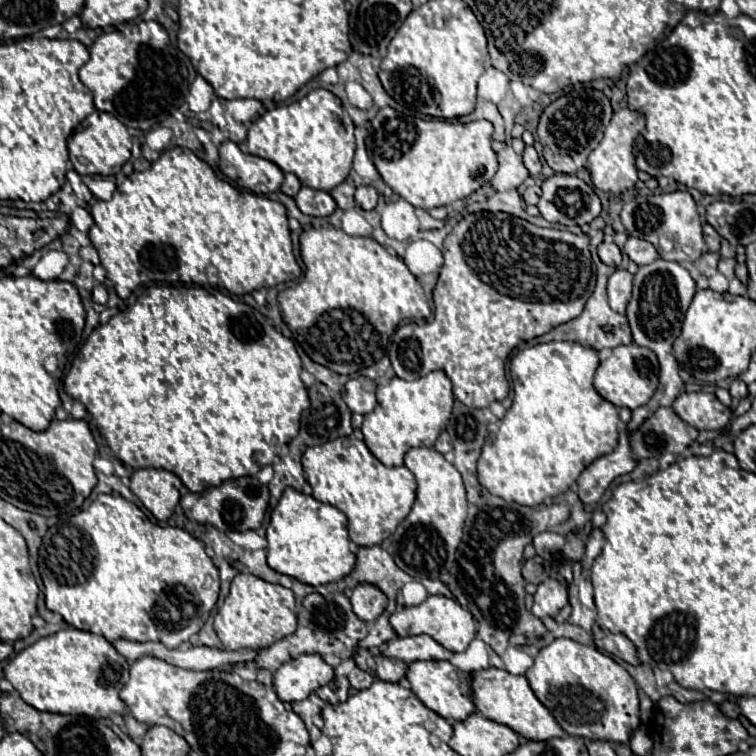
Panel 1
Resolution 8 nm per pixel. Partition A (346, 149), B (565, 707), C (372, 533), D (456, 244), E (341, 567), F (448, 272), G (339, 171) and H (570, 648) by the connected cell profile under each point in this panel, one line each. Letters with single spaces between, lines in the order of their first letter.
A G
B H
C
D F
E

